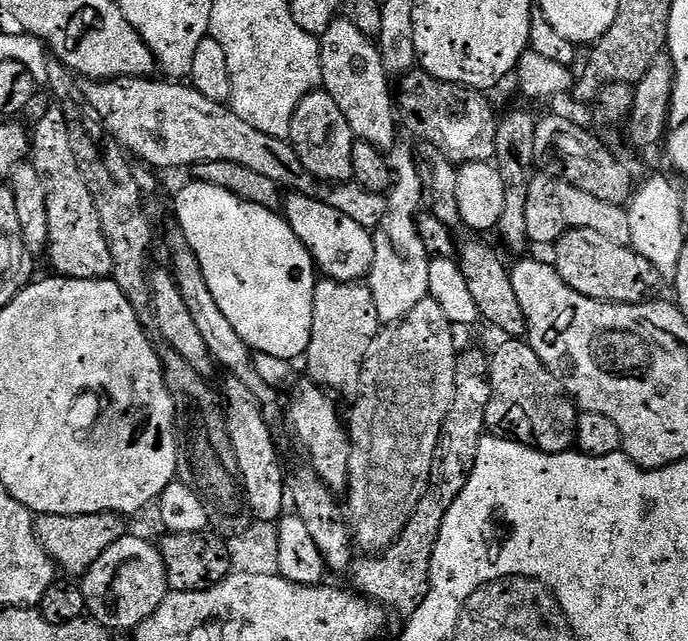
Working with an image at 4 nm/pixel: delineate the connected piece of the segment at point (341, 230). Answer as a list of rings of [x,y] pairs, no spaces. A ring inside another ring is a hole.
[[[292,194],[283,201],[282,215],[288,221],[290,230],[306,246],[312,256],[312,263],[327,279],[337,280],[343,284],[355,284],[363,281],[372,269],[374,262],[373,233],[358,226],[358,222],[346,218],[342,210],[326,206],[326,202],[315,200],[307,194]]]

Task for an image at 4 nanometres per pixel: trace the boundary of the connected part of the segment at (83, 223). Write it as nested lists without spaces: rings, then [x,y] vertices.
[[[60,107],[46,110],[31,129],[30,163],[46,188],[46,218],[50,218],[46,260],[52,263],[51,271],[57,276],[69,276],[75,280],[111,277],[112,259],[98,222],[98,210],[94,210],[94,198],[90,198],[90,190],[86,190],[78,162],[74,162],[70,132],[66,130],[66,118]]]

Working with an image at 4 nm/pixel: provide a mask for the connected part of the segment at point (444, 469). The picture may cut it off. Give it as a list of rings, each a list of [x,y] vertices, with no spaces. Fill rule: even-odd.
[[[472,346],[457,355],[454,402],[444,416],[444,425],[432,459],[432,477],[426,494],[422,494],[402,534],[385,552],[365,555],[360,558],[364,560],[357,559],[350,569],[353,584],[351,587],[359,595],[366,600],[374,601],[389,613],[397,612],[401,618],[411,616],[412,611],[426,598],[430,562],[434,554],[434,546],[438,542],[438,534],[442,530],[442,522],[446,518],[446,510],[450,510],[454,498],[458,498],[462,486],[466,486],[476,461],[478,446],[486,432],[484,419],[492,393],[488,381],[489,357],[483,356],[476,348]]]

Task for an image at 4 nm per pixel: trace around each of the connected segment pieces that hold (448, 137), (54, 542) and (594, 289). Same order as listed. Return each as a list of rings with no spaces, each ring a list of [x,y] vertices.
[[[413,70],[401,80],[404,81],[400,84],[400,96],[398,92],[394,100],[398,120],[424,141],[422,143],[457,166],[487,163],[495,157],[496,140],[490,129],[494,116],[492,120],[490,106],[481,91],[434,78],[423,70]]]
[[[114,512],[94,514],[40,514],[35,517],[34,527],[40,545],[61,573],[69,572],[75,578],[83,577],[84,571],[98,562],[104,553],[118,538],[129,535],[130,528],[124,525],[125,517]]]
[[[568,228],[556,241],[554,251],[556,251],[554,267],[562,278],[562,282],[566,282],[566,286],[578,290],[578,294],[582,294],[586,298],[604,300],[607,304],[638,304],[651,293],[648,291],[652,288],[654,273],[650,262],[646,262],[646,258],[633,252],[629,245],[610,242],[610,238],[598,234],[595,230]]]

